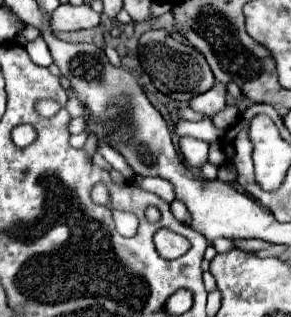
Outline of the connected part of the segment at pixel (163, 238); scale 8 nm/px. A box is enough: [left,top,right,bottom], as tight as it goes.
[153,229,191,259]

